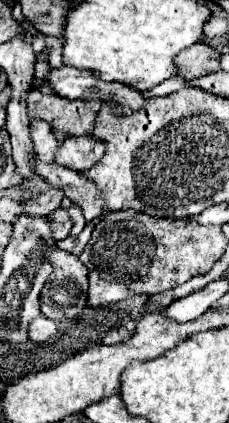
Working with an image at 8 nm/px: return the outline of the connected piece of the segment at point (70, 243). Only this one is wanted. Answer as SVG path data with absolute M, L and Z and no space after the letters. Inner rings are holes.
M94 220L94 224L86 226L86 228L80 232L78 238L70 238L70 236L68 236L66 240L60 240L60 242L57 242L57 247L78 256L78 254L84 250L84 244L88 242L88 236L92 234L92 228L94 228L94 226L96 226L96 220ZM60 244L64 244L64 246L60 246Z

